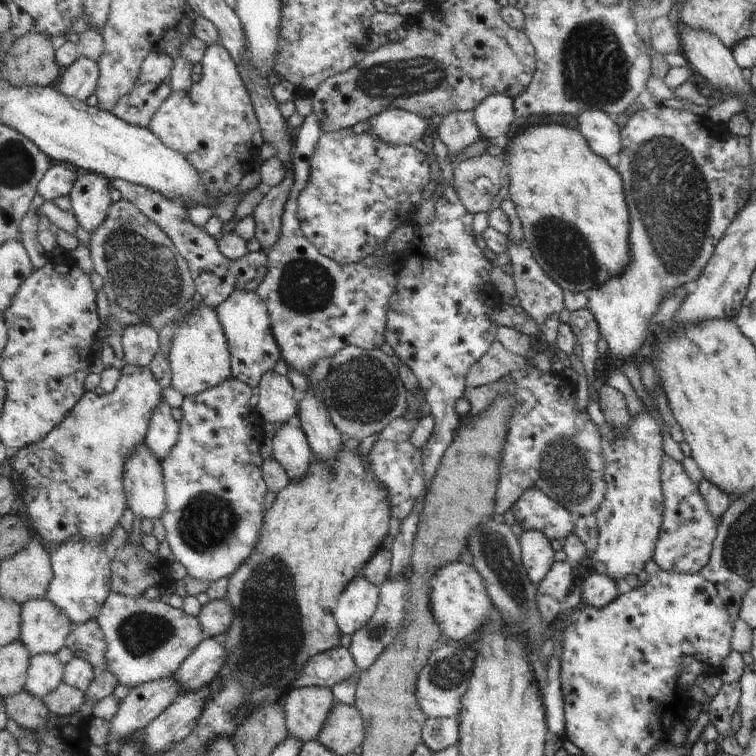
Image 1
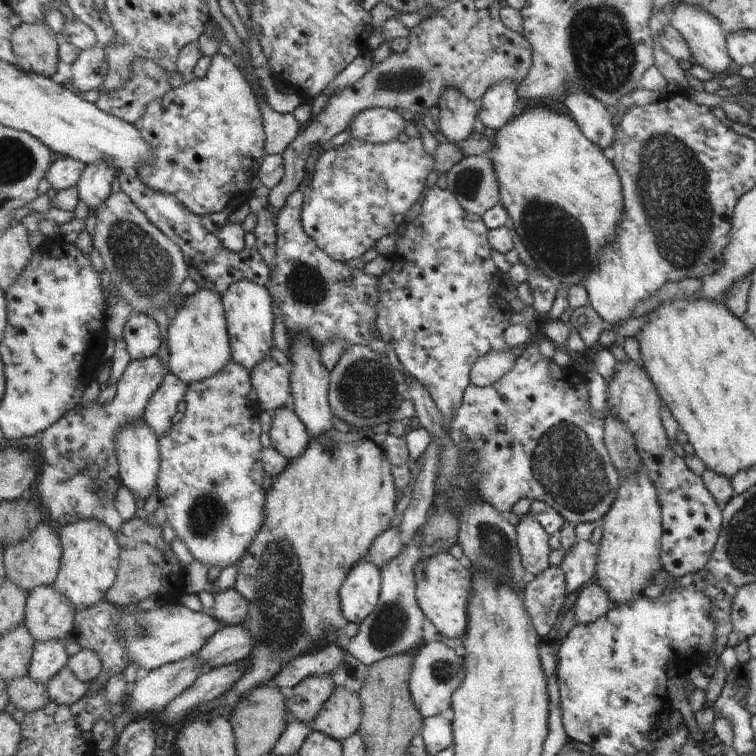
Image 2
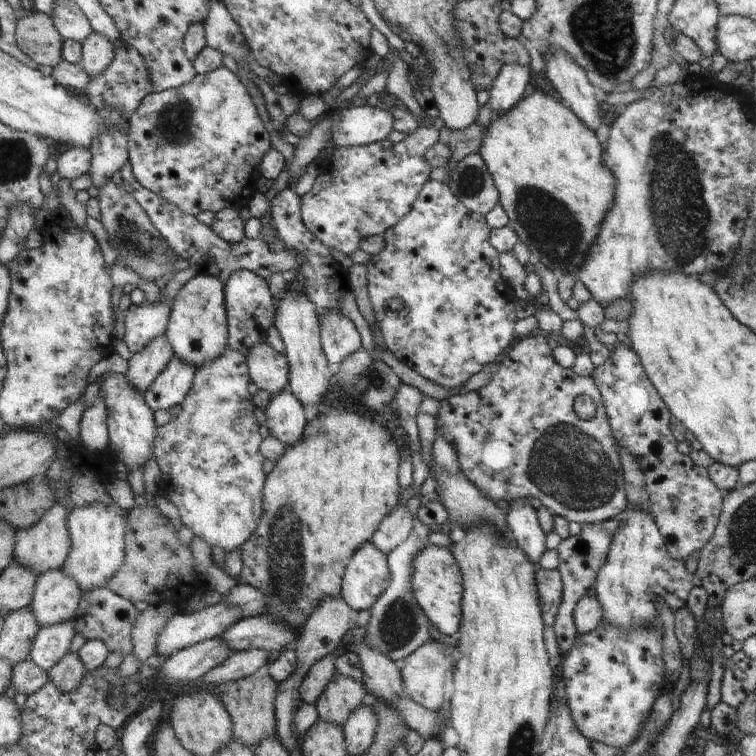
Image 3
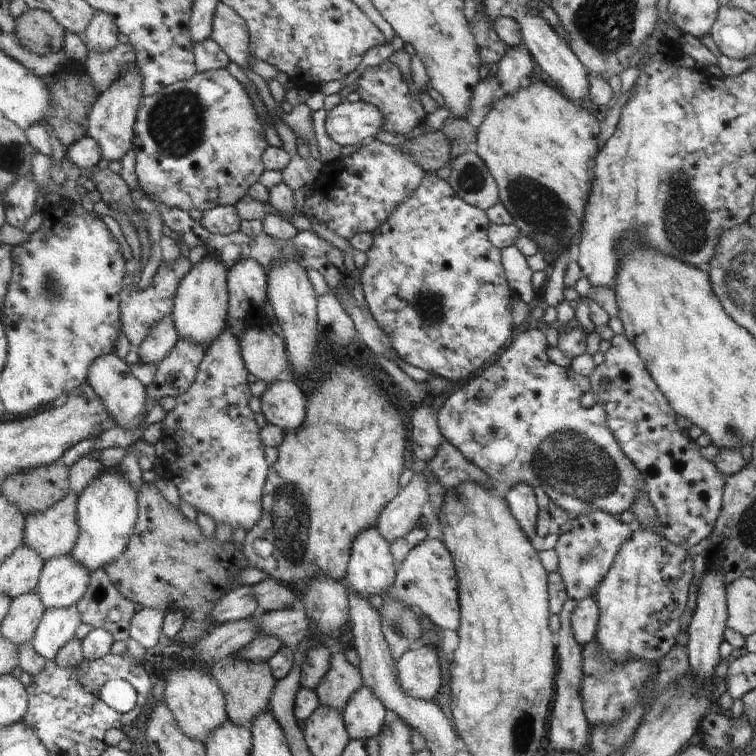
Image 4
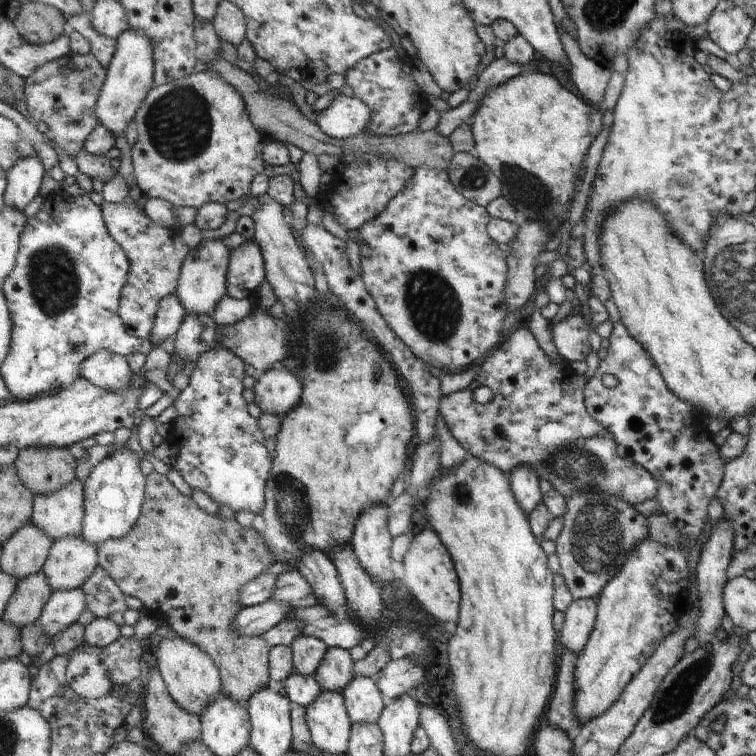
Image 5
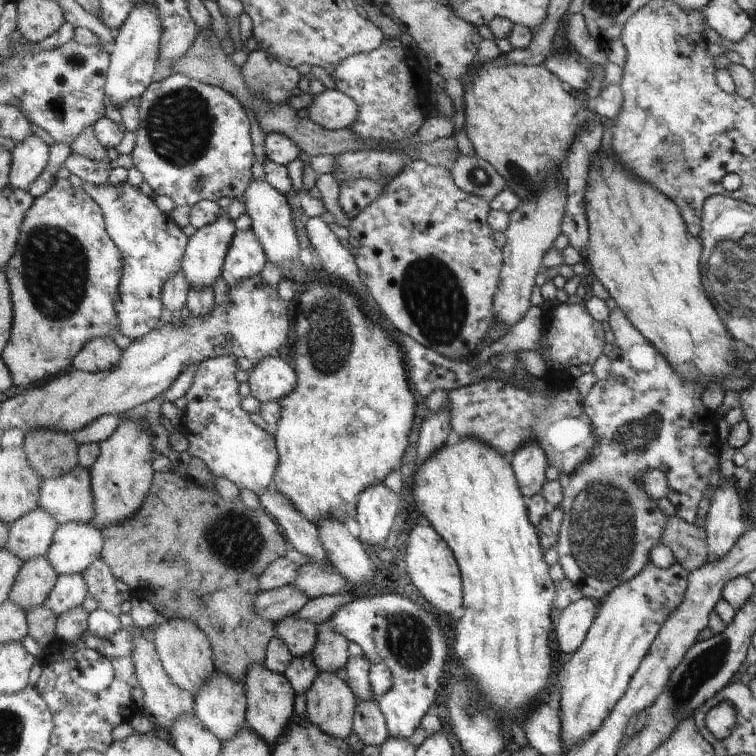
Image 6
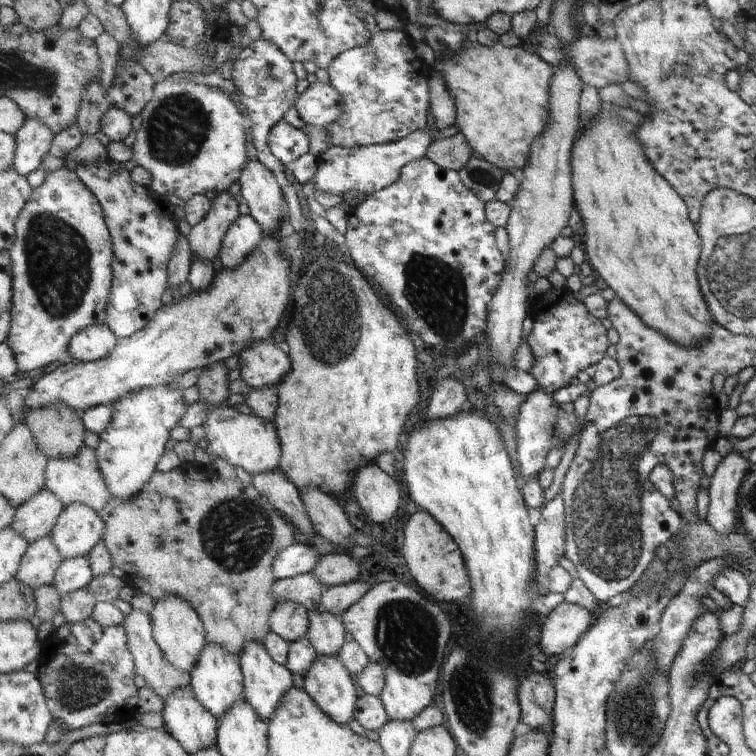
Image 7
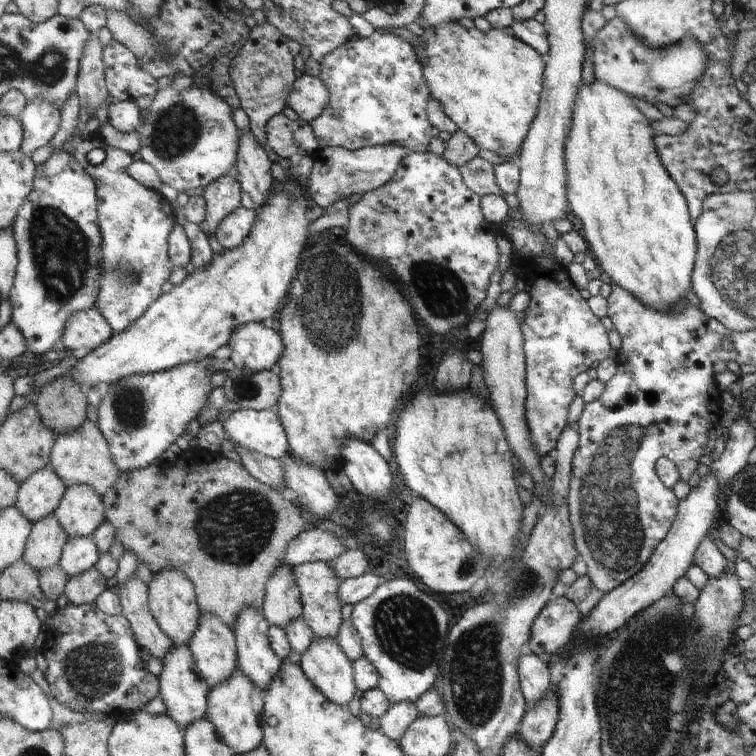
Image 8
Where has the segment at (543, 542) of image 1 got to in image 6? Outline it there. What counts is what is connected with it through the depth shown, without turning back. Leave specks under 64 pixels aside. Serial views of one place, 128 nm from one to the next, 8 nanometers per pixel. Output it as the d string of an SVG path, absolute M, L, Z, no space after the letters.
M533 440L520 447L513 454L510 463L514 467L515 476L518 477L525 498L542 492L547 482L545 472L549 468L550 461L543 448L539 446L539 442Z

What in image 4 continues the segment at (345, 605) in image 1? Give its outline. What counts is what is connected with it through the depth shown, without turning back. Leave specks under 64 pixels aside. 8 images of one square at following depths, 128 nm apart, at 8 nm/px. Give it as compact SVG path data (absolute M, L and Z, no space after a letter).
M378 526L367 528L355 539L347 580L361 596L389 592L397 578L397 563L389 550L390 542L381 536Z

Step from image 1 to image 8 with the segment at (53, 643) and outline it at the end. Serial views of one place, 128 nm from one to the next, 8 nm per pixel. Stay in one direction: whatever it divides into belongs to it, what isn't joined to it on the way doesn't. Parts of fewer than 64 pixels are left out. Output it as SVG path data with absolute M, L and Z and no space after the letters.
M79 484L79 486L66 488L66 494L55 514L59 524L66 529L67 536L70 538L92 536L106 520L106 504L103 497L99 496L99 492L95 492L95 488L91 488L91 484Z

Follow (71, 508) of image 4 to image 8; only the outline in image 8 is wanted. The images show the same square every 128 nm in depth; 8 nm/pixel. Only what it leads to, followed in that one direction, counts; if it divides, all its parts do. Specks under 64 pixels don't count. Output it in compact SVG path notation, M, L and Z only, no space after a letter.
M88 419L81 430L58 435L51 453L50 464L66 481L66 488L79 486L79 484L91 484L91 488L95 488L95 492L99 492L101 497L106 496L122 475L119 468L115 466L115 458L111 456L111 446L107 444L107 438L103 436L102 429Z

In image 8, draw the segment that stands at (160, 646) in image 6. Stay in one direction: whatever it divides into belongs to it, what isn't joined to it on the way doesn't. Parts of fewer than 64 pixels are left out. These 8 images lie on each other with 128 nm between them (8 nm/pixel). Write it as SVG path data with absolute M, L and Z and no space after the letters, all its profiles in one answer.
M163 568L163 572L152 574L148 588L151 610L162 625L163 632L167 632L173 644L189 645L191 638L198 631L199 620L202 618L202 609L193 582L179 568Z

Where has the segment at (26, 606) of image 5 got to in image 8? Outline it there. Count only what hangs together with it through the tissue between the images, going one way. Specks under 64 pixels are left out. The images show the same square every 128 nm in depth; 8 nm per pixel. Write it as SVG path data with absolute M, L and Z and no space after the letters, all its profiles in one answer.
M55 513L45 516L34 523L23 559L39 573L53 568L62 559L63 549L69 539Z

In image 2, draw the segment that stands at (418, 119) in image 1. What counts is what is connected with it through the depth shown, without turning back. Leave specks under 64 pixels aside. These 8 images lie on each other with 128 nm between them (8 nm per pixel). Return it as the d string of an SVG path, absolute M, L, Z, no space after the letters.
M387 107L369 108L353 119L348 129L350 138L366 140L373 144L389 143L405 133L410 117L400 110Z

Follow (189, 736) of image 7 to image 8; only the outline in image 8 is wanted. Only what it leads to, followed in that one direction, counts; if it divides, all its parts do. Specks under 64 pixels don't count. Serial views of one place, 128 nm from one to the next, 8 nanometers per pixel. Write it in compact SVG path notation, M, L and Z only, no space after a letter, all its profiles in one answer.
M173 644L173 650L163 658L160 678L160 697L166 705L166 711L175 722L185 730L197 720L207 718L210 711L210 685L203 676L199 676L194 653L187 644Z

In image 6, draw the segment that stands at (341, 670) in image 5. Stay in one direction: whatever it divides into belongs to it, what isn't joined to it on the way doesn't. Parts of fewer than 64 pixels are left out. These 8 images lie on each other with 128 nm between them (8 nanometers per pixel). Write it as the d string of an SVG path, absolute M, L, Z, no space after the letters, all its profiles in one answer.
M329 620L318 626L318 643L311 654L320 672L337 672L346 668L350 659L350 644L345 636L331 628Z

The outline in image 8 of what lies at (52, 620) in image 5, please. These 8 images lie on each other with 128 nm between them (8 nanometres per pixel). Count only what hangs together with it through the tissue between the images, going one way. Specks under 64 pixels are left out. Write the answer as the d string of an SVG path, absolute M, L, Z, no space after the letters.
M93 535L71 537L63 549L62 559L58 564L63 566L69 578L73 578L95 568L95 564L99 562L100 552Z

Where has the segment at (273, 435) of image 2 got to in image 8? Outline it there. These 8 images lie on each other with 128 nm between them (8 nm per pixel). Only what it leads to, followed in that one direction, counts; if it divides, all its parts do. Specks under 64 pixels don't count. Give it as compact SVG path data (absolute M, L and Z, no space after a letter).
M263 322L239 326L231 334L231 342L227 347L231 350L230 364L247 368L251 372L277 369L285 352L283 340L276 327L268 327Z

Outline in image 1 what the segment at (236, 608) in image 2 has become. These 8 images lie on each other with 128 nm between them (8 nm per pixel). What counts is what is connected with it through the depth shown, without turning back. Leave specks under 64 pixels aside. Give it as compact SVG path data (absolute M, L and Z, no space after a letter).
M227 598L215 599L201 606L197 617L199 624L203 626L203 632L208 637L222 639L233 626L235 608L233 608L231 600L227 600Z

